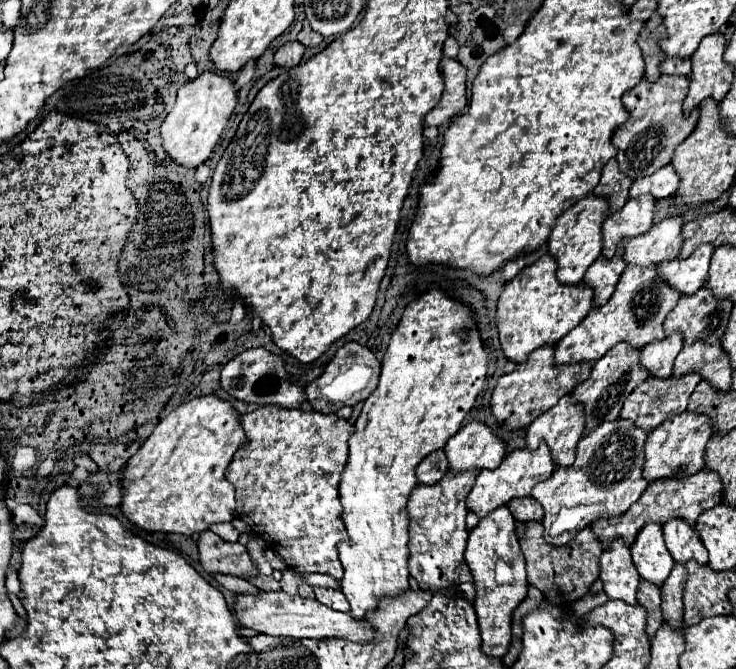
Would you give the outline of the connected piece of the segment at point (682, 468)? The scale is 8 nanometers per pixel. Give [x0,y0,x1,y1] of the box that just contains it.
[643,413,713,481]

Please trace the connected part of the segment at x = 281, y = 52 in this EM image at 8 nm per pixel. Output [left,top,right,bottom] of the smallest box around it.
[275,41,305,67]

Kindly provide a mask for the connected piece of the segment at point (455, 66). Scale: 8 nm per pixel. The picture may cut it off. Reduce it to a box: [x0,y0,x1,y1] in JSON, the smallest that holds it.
[423,57,467,127]

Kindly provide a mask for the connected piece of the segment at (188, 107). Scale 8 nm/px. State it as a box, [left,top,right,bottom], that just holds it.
[161,71,237,169]

